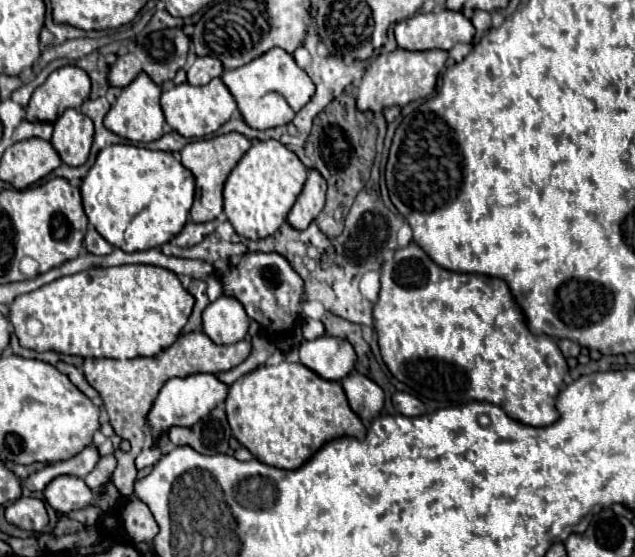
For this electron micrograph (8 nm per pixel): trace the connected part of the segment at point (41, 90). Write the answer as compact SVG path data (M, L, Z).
M66 65L48 75L48 79L34 91L30 105L26 107L26 119L56 121L66 109L80 109L90 97L90 77L84 69Z

